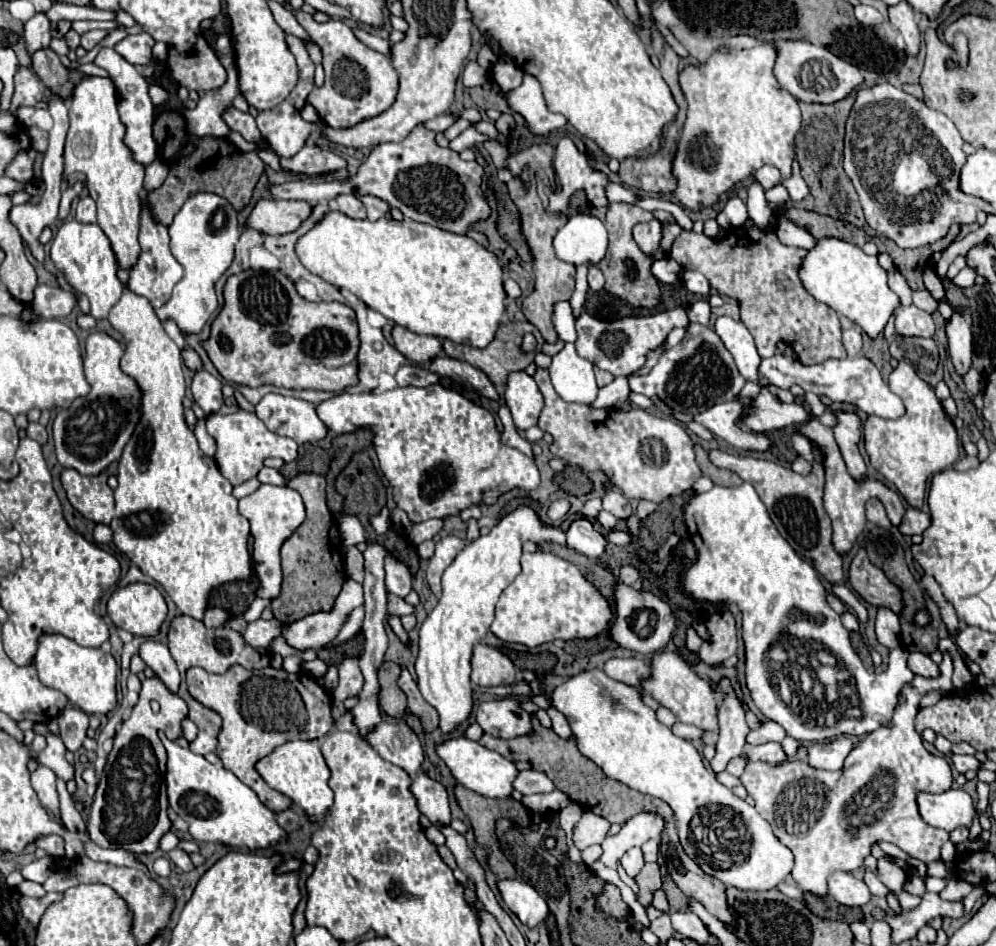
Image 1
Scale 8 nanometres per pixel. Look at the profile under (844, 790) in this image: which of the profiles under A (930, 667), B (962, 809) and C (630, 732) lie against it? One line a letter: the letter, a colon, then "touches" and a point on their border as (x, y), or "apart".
A: touches (931, 677)
B: touches (920, 812)
C: touches (777, 837)

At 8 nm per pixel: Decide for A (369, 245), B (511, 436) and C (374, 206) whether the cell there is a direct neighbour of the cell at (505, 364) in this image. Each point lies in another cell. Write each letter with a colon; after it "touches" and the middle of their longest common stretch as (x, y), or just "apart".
A: touches (488, 344)
B: apart
C: apart

